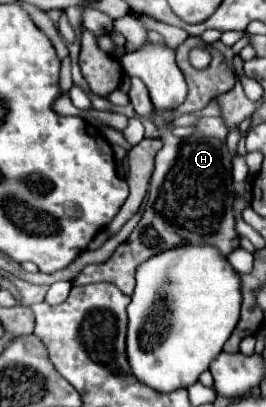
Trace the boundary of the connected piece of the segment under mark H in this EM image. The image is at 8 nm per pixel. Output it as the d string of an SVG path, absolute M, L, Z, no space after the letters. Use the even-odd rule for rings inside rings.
M132 77L132 89L128 93L134 111L140 117L150 117L152 123L160 129L160 139L164 147L156 155L156 169L150 181L150 191L144 207L144 215L128 241L124 241L108 261L86 265L80 275L72 281L76 285L90 283L112 283L122 289L126 295L134 291L134 271L138 263L150 259L150 255L158 255L158 251L166 251L176 247L176 243L210 243L218 247L224 255L232 253L238 247L238 231L236 217L232 213L232 201L236 193L232 189L232 157L222 139L214 137L186 137L180 139L172 135L172 127L164 121L148 95L142 79ZM154 231L160 235L160 245L154 245Z

